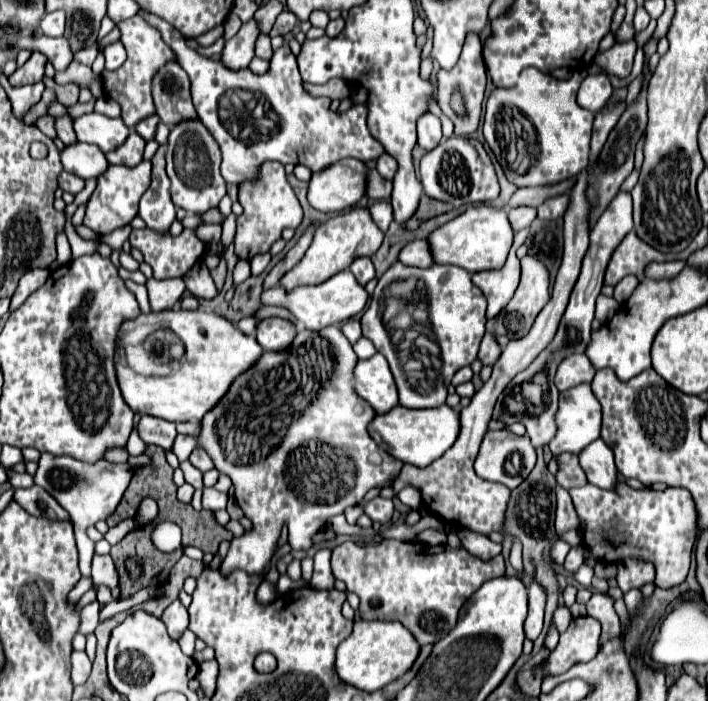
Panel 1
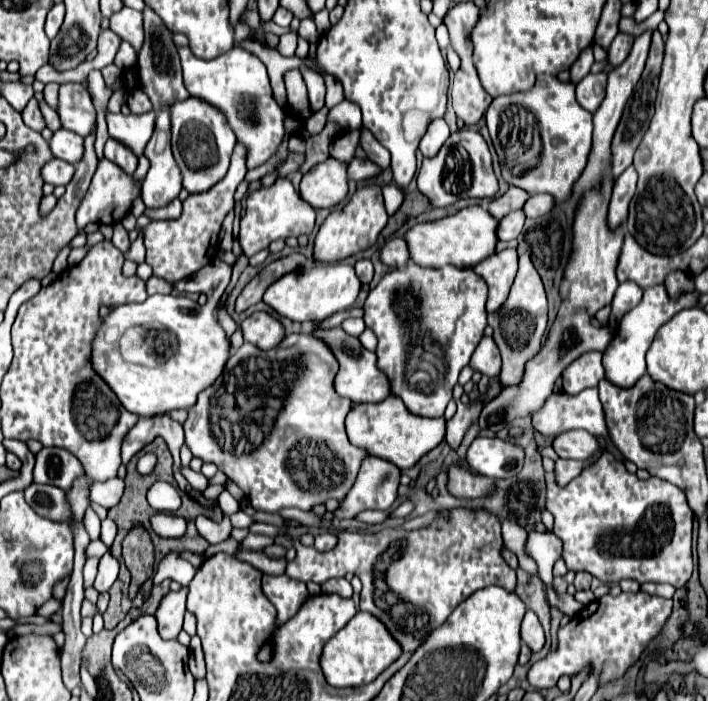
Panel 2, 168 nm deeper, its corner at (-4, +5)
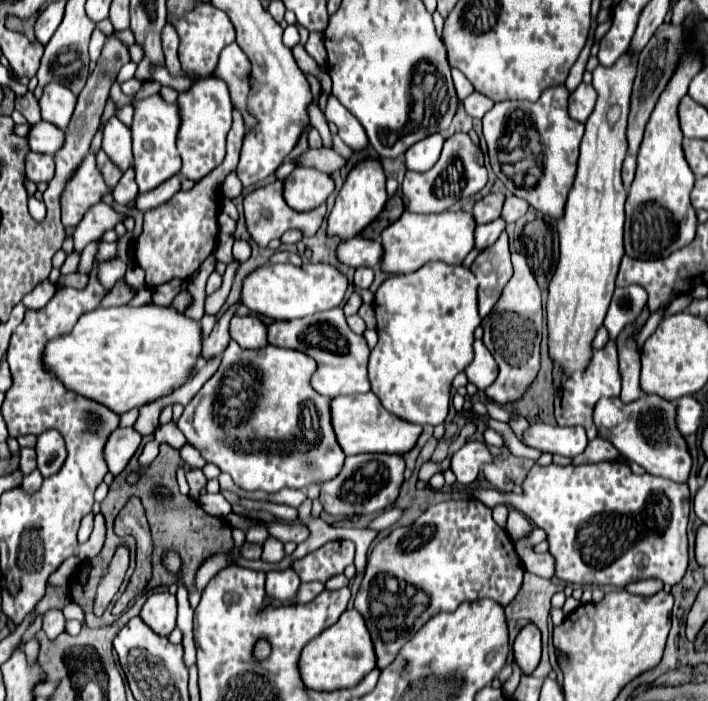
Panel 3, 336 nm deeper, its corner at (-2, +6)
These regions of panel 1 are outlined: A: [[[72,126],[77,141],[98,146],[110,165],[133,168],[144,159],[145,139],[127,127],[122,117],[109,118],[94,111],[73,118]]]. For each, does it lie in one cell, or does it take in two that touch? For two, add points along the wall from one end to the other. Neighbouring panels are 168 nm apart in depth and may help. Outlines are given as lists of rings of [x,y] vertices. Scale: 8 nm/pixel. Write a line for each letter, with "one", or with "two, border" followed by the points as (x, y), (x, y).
A: two, border (132, 130), (115, 149), (110, 149), (105, 153)

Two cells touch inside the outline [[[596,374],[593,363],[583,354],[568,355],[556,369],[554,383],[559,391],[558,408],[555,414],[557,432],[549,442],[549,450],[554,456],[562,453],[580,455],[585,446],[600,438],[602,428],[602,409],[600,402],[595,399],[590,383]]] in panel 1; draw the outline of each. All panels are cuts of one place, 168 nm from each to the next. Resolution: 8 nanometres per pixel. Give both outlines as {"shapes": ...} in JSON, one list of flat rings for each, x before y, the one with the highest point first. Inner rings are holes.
{"shapes":[[[586,353,572,354,560,362,554,383,559,393,565,392,576,386,592,383,595,374,596,369]],[[579,385,559,393,555,423,557,424,557,432,548,444,549,450,554,456,562,453,580,455,585,446,600,438,602,409,600,402,595,399,591,385]]]}

